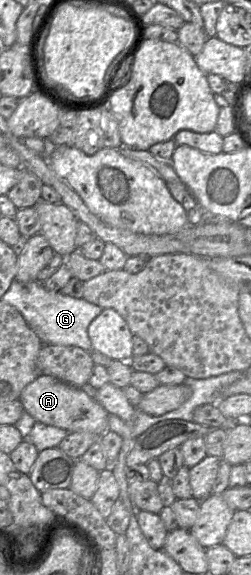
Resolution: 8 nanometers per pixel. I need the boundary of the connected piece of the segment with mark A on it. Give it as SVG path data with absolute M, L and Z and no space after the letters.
M39 374L22 390L19 400L24 410L36 422L68 432L90 432L103 435L108 431L109 414L93 397L90 397L82 388L68 385L50 375Z

